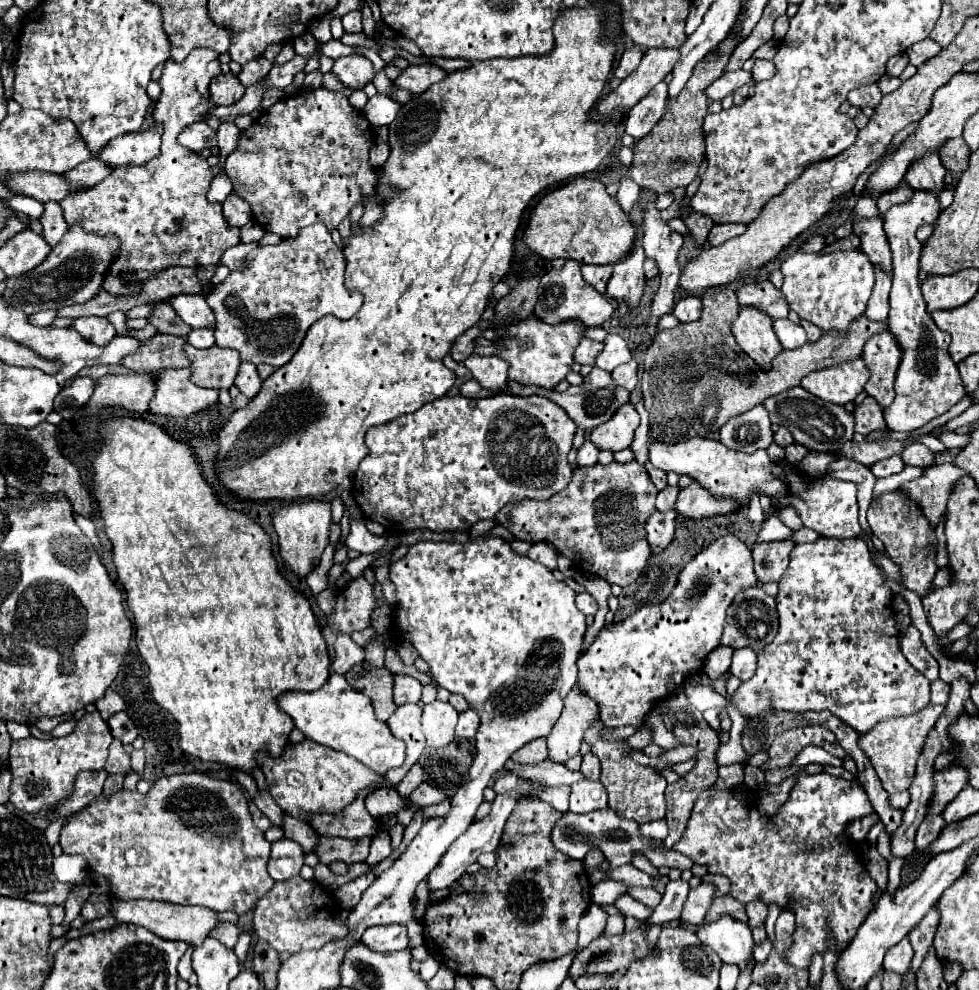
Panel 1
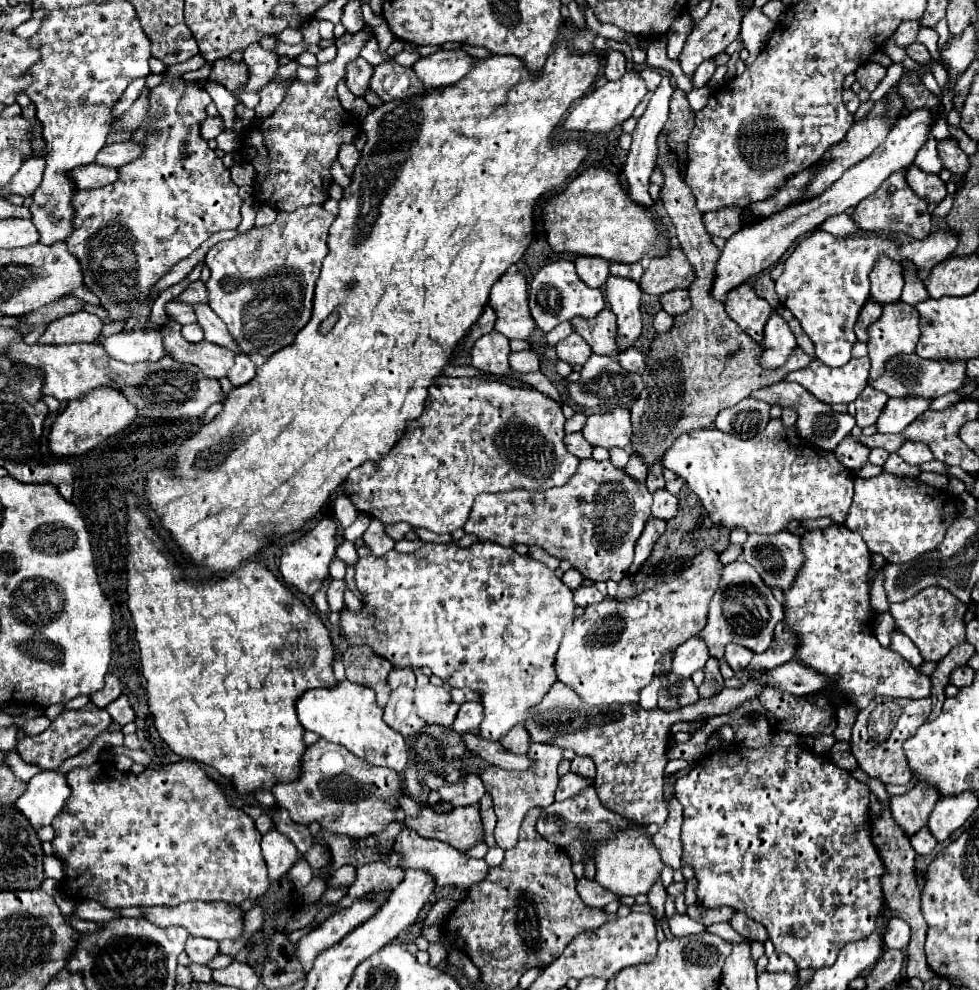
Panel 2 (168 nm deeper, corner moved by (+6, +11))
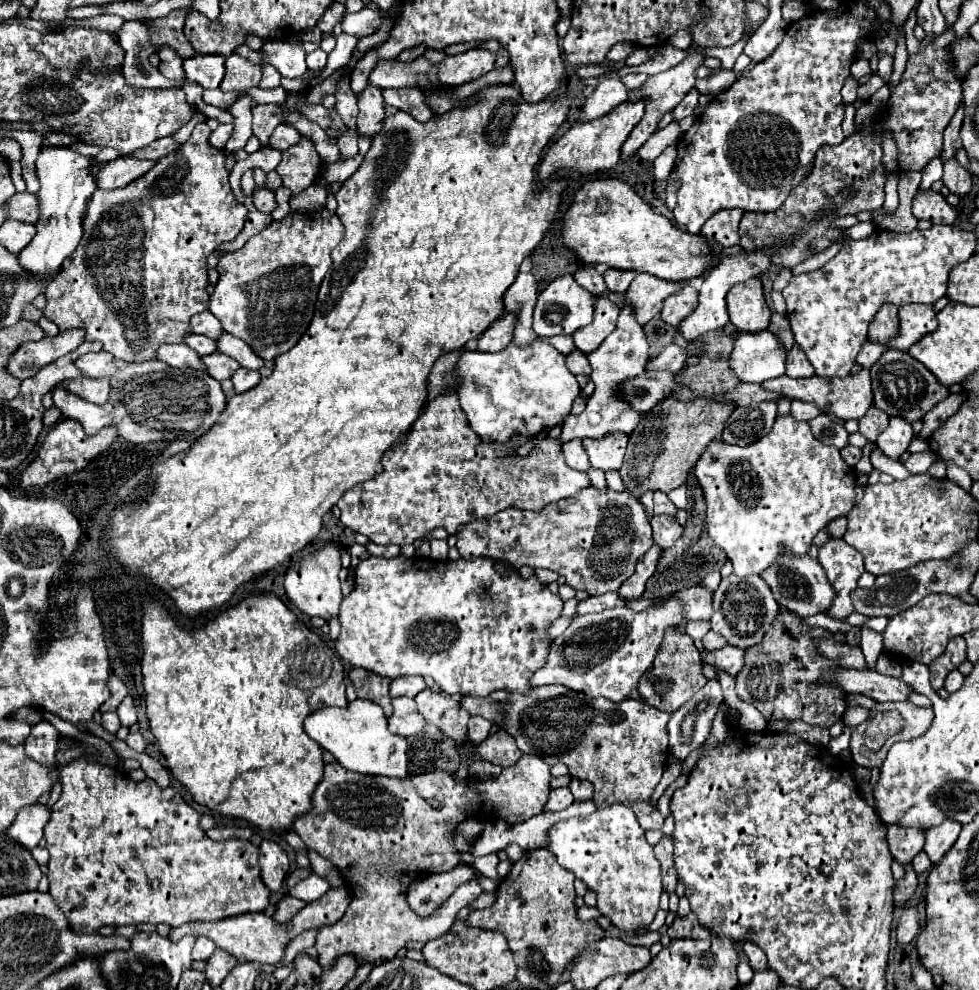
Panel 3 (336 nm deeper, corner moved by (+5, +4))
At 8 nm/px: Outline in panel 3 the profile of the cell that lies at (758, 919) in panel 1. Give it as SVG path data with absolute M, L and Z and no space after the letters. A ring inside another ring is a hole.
M742 944L742 950L750 962L750 968L754 972L764 972L766 970L766 956L756 944Z

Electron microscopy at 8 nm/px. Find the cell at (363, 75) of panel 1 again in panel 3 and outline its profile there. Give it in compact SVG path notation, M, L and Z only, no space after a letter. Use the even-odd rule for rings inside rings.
M366 88L362 92L362 96L358 96L358 134L366 136L366 138L374 138L384 124L386 118L386 110L384 110L384 98L382 98L382 90L380 88Z

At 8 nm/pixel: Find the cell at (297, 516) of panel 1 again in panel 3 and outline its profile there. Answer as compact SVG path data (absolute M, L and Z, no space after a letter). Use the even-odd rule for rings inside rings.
M326 544L316 554L292 564L292 568L288 570L286 580L284 580L288 600L306 616L310 616L310 618L320 616L326 622L330 622L332 618L338 616L342 598L344 598L342 590L340 590L340 580L338 580L340 568L342 568L340 566L340 550L334 544Z

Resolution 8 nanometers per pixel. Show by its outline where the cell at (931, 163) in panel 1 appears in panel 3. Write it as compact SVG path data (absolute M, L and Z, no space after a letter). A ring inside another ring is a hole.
M934 190L918 192L912 212L918 220L930 220L932 224L954 224L958 218L958 210L950 206L940 192Z

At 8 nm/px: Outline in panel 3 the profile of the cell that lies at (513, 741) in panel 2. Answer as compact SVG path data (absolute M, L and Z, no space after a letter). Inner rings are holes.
M498 728L494 734L490 734L478 746L478 756L482 760L488 760L488 762L498 764L502 768L508 768L508 766L514 766L518 762L522 752L518 752L518 746L514 744L514 738L506 730Z

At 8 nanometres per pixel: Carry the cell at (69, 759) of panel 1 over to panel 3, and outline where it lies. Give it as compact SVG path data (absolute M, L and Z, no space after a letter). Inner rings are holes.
M106 712L106 714L102 714L102 726L104 726L108 732L116 734L116 732L118 732L118 728L120 728L118 714L116 714L116 712Z

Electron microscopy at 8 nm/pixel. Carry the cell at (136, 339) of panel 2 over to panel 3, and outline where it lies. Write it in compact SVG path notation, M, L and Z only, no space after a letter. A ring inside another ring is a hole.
M164 344L158 352L158 360L174 366L174 368L194 368L208 372L202 358L186 344Z

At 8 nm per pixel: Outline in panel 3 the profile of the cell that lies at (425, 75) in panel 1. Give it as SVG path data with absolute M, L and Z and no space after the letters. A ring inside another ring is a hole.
M474 48L458 56L448 56L444 62L440 62L438 76L440 82L446 86L460 86L484 76L494 68L494 64L496 64L494 52Z

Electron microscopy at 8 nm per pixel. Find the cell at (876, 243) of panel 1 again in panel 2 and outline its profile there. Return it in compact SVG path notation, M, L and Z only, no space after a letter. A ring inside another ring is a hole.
M881 255L875 261L871 271L871 297L883 305L895 303L901 297L903 289L903 269L897 261L887 255Z

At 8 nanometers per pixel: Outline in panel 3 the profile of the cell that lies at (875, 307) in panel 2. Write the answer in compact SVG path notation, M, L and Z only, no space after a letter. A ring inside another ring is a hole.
M870 340L862 346L862 352L858 354L858 364L862 366L862 368L870 368L870 366L874 366L876 364L876 360L880 358L880 354L882 354L884 350L882 348L878 348L878 344L870 344Z

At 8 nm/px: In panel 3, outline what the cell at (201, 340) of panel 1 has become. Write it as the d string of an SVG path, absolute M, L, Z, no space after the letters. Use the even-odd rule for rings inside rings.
M190 334L190 338L186 338L186 344L192 350L196 350L200 356L208 356L208 354L216 352L216 342L206 336L200 336L200 334Z

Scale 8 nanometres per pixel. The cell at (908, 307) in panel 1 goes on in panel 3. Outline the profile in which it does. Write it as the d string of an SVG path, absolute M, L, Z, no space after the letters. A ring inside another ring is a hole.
M890 418L890 426L878 436L876 446L892 460L898 460L910 446L914 434L912 434L912 426L906 420L898 420L898 418Z

